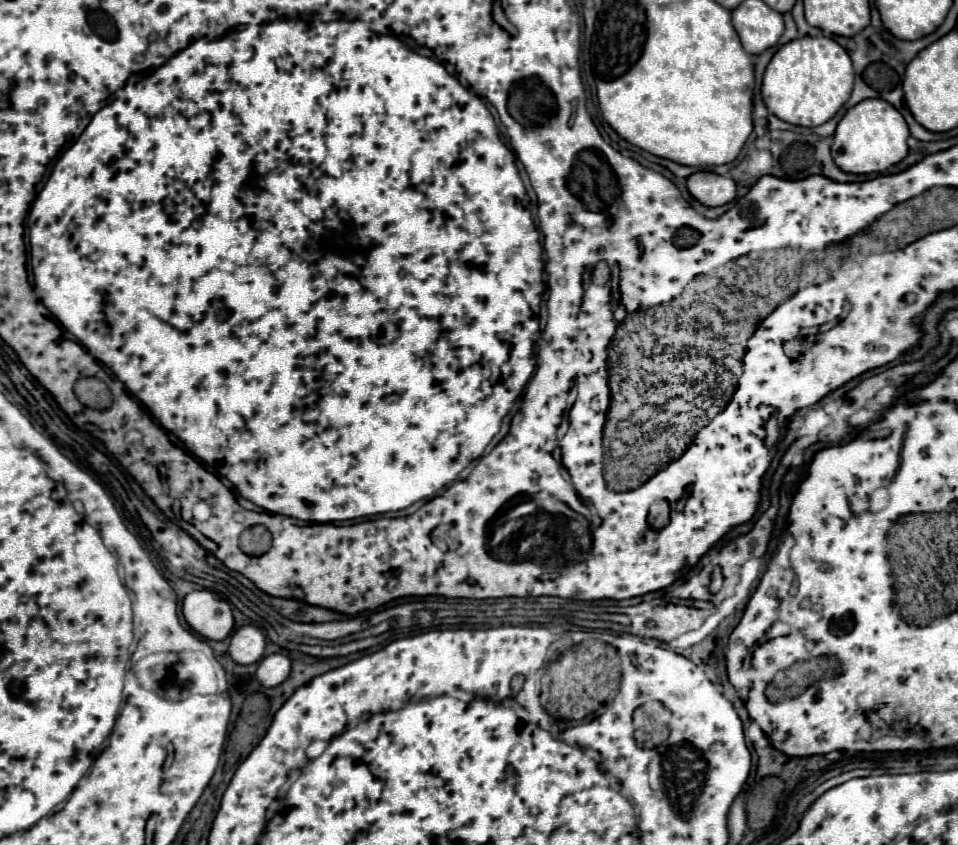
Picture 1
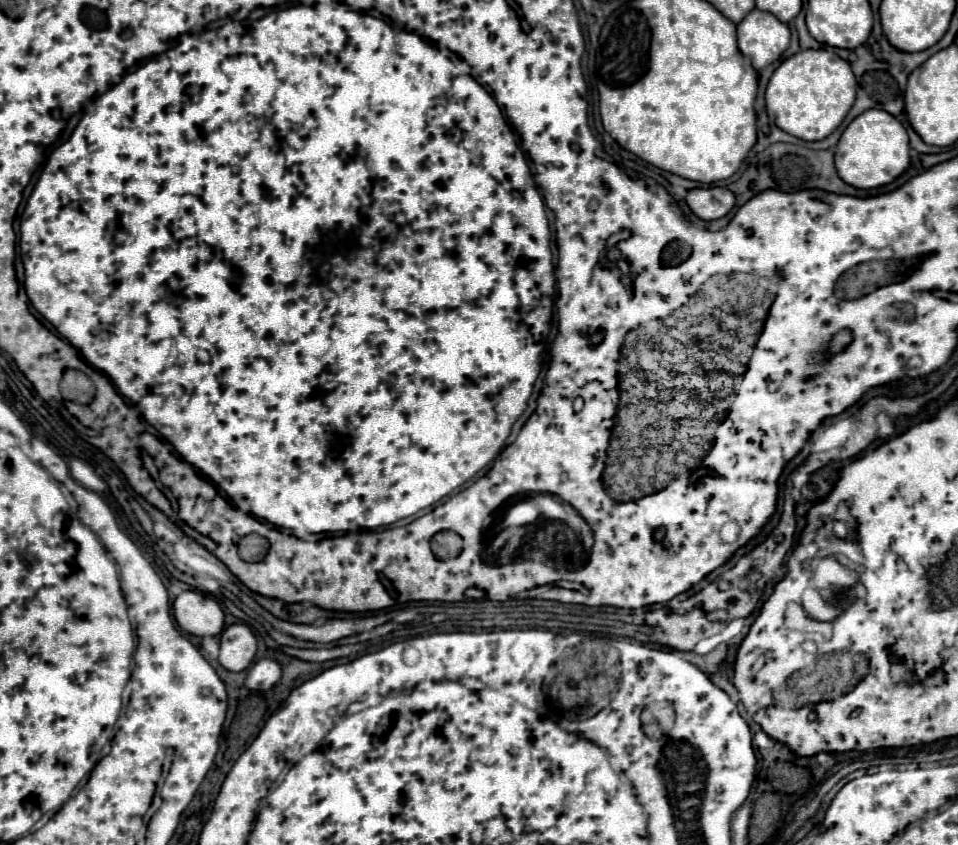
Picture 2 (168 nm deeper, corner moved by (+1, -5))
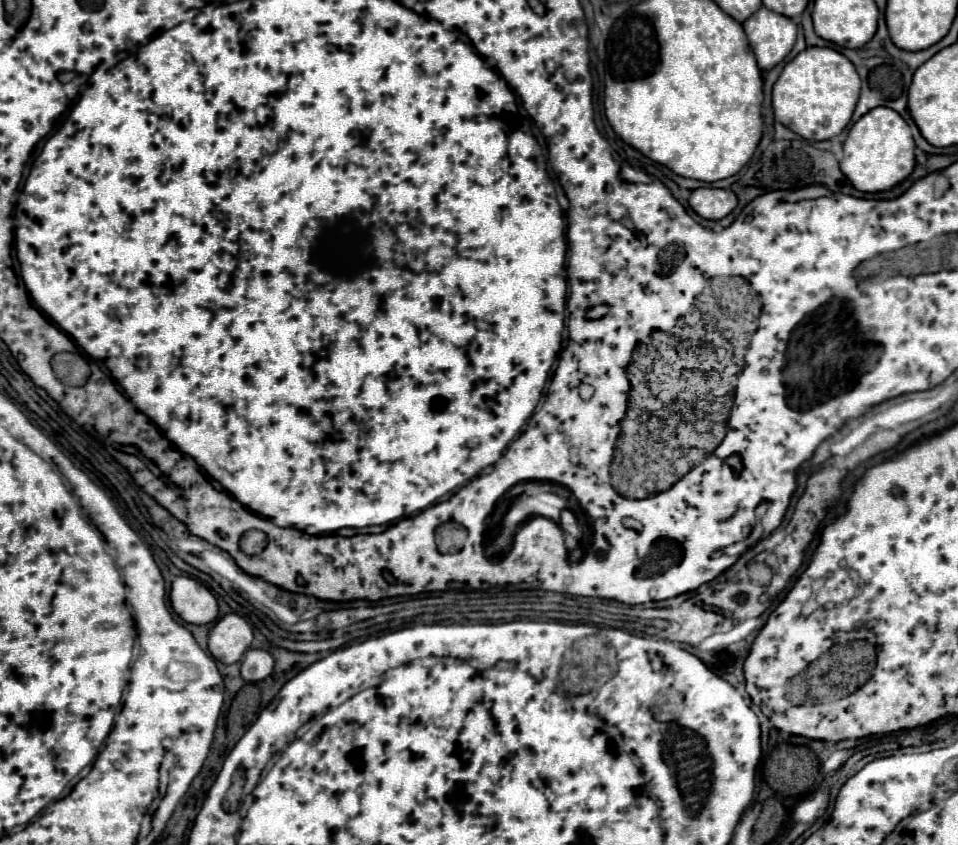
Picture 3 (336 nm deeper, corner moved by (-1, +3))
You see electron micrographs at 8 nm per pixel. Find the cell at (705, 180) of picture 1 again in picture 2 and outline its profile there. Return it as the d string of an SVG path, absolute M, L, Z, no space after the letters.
M709 187L709 189L691 189L687 193L689 209L703 221L713 221L725 217L733 205L735 195L725 187Z

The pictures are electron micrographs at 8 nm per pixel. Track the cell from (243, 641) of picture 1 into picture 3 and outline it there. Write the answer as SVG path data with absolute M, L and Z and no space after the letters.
M229 613L217 621L209 635L209 651L221 663L237 663L253 641L251 625L237 613Z

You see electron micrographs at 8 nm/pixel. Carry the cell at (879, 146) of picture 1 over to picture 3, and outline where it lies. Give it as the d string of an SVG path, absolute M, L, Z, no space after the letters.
M875 107L865 113L847 133L843 143L841 171L863 193L887 191L903 181L915 167L915 141L905 119L889 107Z

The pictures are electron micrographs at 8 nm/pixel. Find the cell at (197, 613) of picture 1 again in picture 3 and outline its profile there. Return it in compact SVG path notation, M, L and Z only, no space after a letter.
M189 575L175 577L171 583L169 599L171 607L185 623L207 625L219 617L217 599L205 585Z

